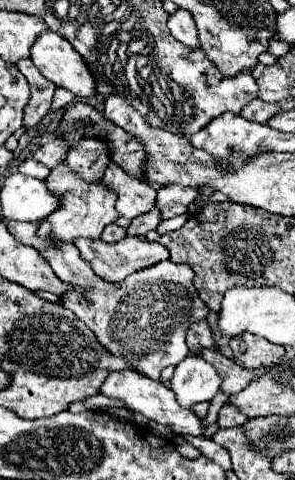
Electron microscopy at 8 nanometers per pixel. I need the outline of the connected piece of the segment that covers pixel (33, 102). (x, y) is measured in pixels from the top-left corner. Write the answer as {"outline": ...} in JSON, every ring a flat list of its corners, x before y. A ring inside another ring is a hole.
{"outline":[[20,59,18,69,30,83,32,97,24,109,23,125,27,128,34,127,41,122,47,111,51,108,56,85,48,81,32,63,32,59]]}

